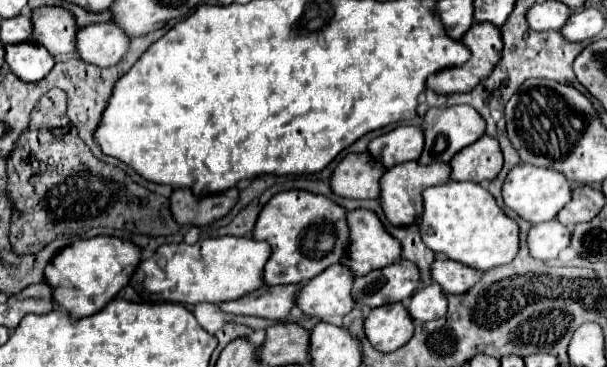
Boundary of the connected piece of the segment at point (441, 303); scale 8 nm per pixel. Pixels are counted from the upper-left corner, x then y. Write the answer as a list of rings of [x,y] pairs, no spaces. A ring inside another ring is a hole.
[[[431,284],[411,296],[411,302],[407,302],[407,312],[413,322],[429,322],[441,318],[443,314],[447,314],[447,298],[443,290],[439,290],[439,286]]]

